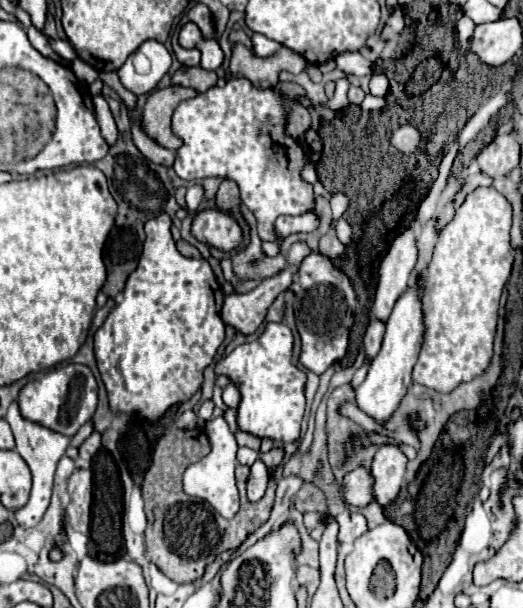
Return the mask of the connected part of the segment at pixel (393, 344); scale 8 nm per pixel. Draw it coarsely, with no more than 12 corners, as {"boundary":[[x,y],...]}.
{"boundary":[[426,270],[398,298],[382,348],[356,388],[382,422],[412,382],[424,342]]}

